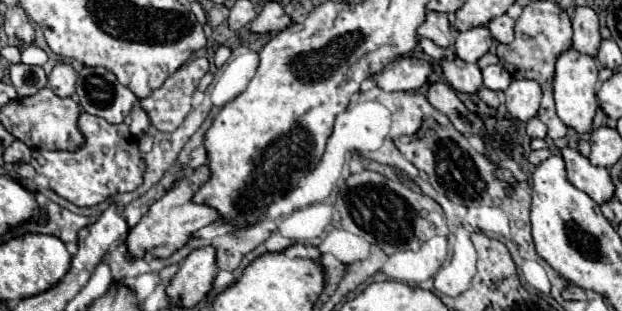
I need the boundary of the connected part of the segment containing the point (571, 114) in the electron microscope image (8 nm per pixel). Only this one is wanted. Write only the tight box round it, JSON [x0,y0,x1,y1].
[555,50,597,134]

